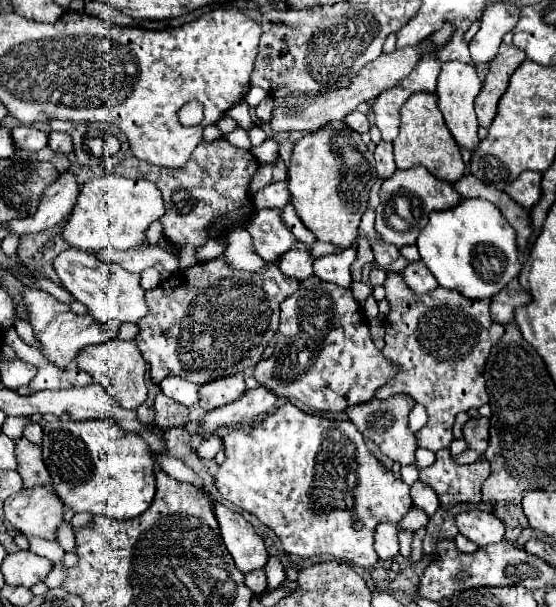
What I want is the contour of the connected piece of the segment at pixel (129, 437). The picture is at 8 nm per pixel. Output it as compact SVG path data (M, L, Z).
M85 419L49 421L43 427L43 461L51 475L53 491L59 495L63 505L75 513L87 511L91 515L109 515L113 519L133 519L147 511L155 495L155 461L149 443L139 433L123 431L115 419Z

